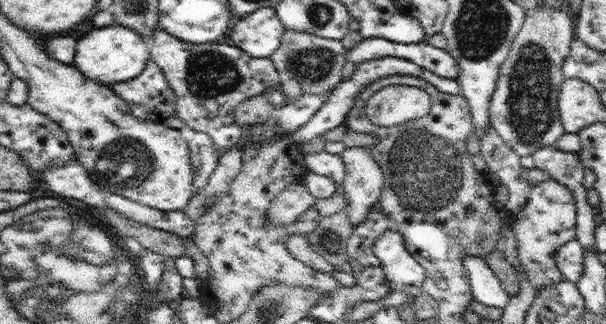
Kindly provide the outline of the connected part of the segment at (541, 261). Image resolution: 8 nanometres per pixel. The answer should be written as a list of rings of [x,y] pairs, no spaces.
[[[550,178],[532,186],[524,209],[512,215],[517,258],[536,294],[541,293],[547,285],[563,280],[555,257],[562,245],[576,238],[576,214],[574,194],[565,185]]]

